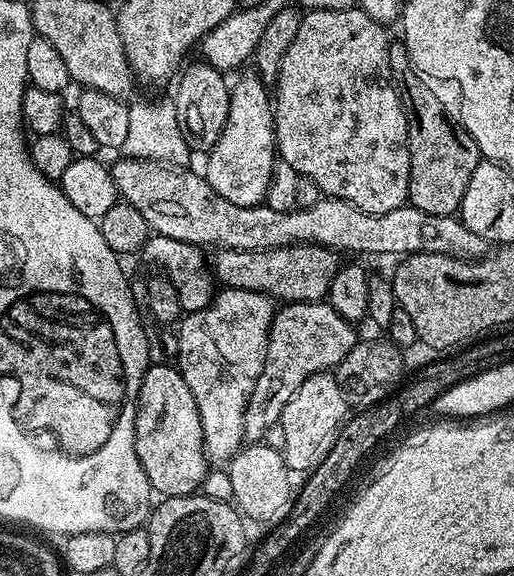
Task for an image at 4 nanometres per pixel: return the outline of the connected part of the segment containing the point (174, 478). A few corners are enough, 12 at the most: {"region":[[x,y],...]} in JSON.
{"region":[[152,363],[134,451],[161,498],[210,470],[200,416],[175,364]]}

